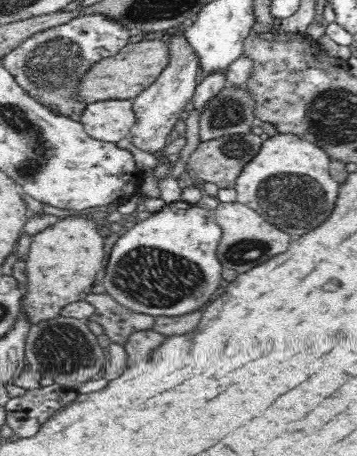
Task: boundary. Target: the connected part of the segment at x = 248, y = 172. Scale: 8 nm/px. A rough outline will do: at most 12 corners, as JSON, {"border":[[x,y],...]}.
{"border":[[299,136],[265,140],[236,200],[303,236],[331,214],[328,153]]}

